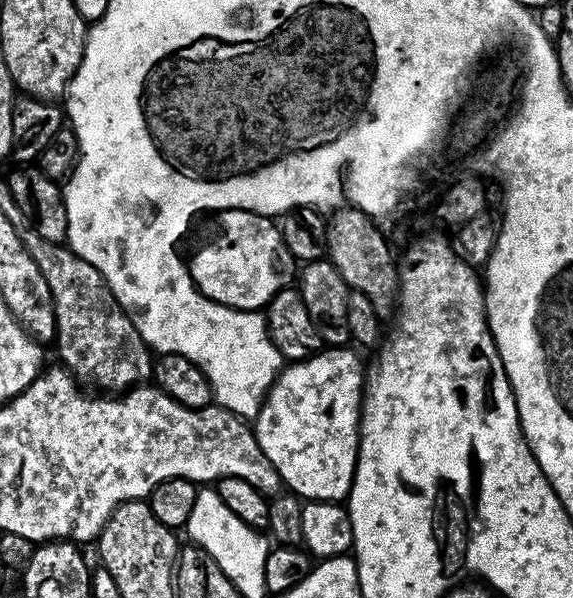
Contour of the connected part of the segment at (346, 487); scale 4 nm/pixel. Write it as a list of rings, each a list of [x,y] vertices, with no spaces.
[[[343,345],[340,347],[327,346],[325,349],[313,355],[311,359],[300,359],[283,366],[278,372],[270,390],[266,392],[266,400],[262,402],[262,408],[258,410],[257,419],[253,420],[252,430],[264,457],[276,469],[276,473],[282,478],[283,484],[293,494],[306,501],[321,501],[323,503],[336,503],[345,500],[350,493],[350,486],[354,484],[354,467],[358,463],[358,437],[360,434],[360,420],[362,417],[362,396],[364,394],[364,379],[362,383],[362,359],[357,355],[359,352],[353,346]]]

